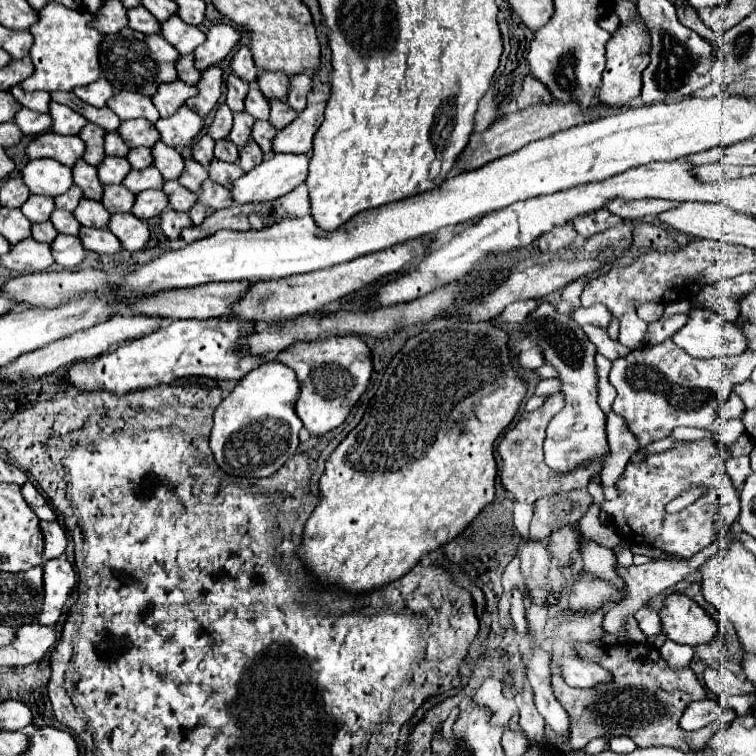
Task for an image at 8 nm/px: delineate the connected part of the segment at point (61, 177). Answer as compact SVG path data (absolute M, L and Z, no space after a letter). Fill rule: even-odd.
M31 160L23 170L23 182L31 190L31 194L43 196L61 196L73 184L71 168L59 164L57 160Z

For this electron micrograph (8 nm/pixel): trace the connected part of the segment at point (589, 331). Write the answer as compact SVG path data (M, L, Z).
M589 325L582 328L585 332L585 336L595 344L597 352L603 354L605 358L609 360L615 360L615 358L621 358L621 356L627 356L627 352L631 352L633 348L627 348L618 341L611 340L607 331L599 327Z

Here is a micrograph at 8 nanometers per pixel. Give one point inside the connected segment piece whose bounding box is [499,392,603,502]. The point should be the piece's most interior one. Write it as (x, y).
(524, 474)

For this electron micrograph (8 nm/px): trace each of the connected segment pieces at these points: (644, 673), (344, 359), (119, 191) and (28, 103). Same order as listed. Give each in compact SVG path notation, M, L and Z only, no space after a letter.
M579 644L579 654L587 660L593 660L597 664L601 664L603 668L611 670L613 674L613 682L609 684L601 684L597 688L591 688L591 690L577 690L577 688L569 688L563 678L561 678L561 672L559 668L551 662L551 672L553 672L553 692L555 692L555 698L563 704L563 708L569 712L569 718L571 718L571 738L569 742L561 742L559 736L555 736L553 730L547 728L547 738L551 742L551 746L555 750L567 750L567 748L585 748L589 740L597 738L597 736L631 736L635 740L637 746L671 746L671 748L677 748L677 750L699 750L707 744L707 740L711 738L711 734L715 732L715 726L717 724L711 724L703 730L697 730L697 732L683 732L679 728L679 718L681 714L685 712L687 704L691 700L703 700L705 698L705 688L699 684L697 676L693 674L693 670L687 666L687 668L671 668L663 658L659 658L659 652L647 644L619 644L619 646L603 646L603 648L595 648L591 644Z
M337 336L315 344L293 344L277 356L279 362L295 370L301 384L299 394L299 418L309 434L327 434L341 426L351 408L367 390L373 362L371 350L359 336Z
M113 184L113 186L105 186L103 192L103 206L109 210L109 214L115 212L131 212L135 204L135 194L129 192L125 186L121 184Z
M15 86L11 88L11 94L15 96L15 100L29 108L29 110L35 110L35 112L49 112L49 102L51 102L51 96L47 92L23 92L21 86Z

